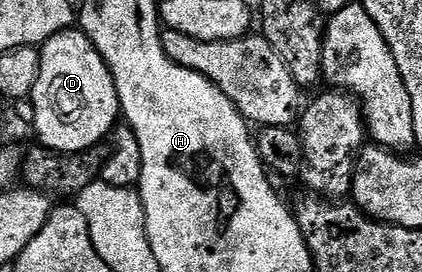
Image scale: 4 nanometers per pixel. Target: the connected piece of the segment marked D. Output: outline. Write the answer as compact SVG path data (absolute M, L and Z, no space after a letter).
M79 28L57 32L38 53L39 75L29 95L36 112L33 130L39 133L38 141L62 155L95 149L121 118L117 88L105 60Z

